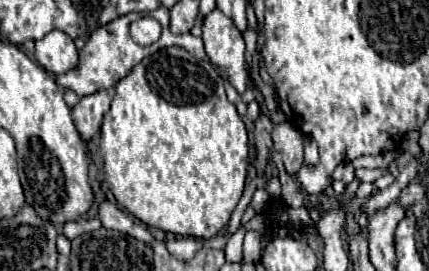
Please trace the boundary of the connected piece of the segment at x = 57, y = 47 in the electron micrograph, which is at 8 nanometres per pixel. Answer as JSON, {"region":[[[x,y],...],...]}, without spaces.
{"region":[[[59,29],[35,41],[33,55],[37,63],[43,65],[51,75],[61,75],[77,67],[77,49],[73,45],[73,39]]]}

